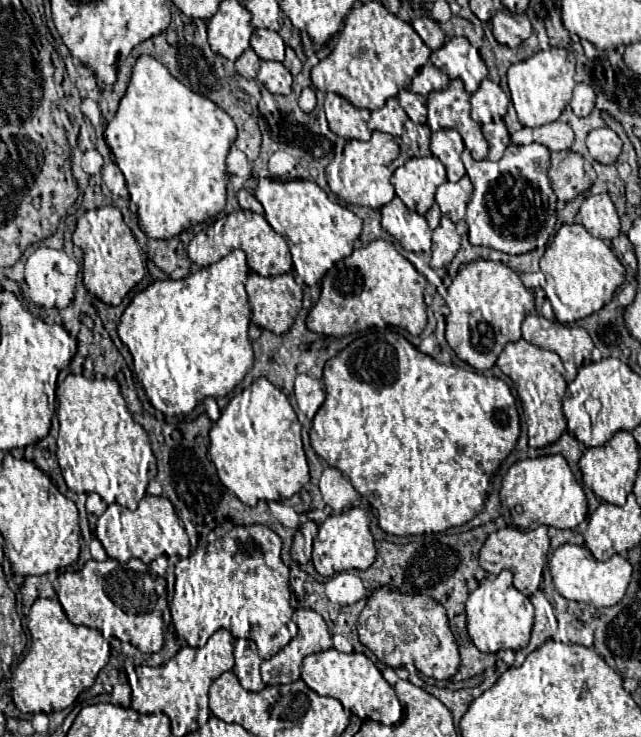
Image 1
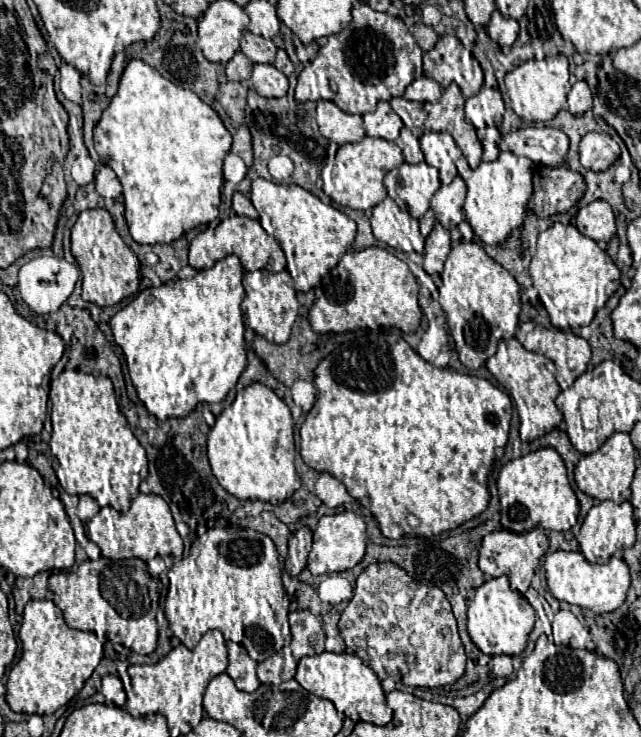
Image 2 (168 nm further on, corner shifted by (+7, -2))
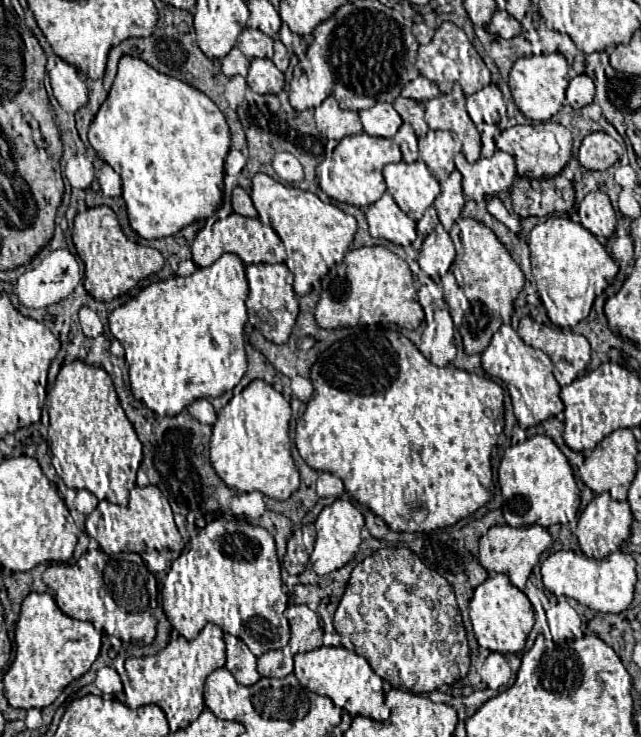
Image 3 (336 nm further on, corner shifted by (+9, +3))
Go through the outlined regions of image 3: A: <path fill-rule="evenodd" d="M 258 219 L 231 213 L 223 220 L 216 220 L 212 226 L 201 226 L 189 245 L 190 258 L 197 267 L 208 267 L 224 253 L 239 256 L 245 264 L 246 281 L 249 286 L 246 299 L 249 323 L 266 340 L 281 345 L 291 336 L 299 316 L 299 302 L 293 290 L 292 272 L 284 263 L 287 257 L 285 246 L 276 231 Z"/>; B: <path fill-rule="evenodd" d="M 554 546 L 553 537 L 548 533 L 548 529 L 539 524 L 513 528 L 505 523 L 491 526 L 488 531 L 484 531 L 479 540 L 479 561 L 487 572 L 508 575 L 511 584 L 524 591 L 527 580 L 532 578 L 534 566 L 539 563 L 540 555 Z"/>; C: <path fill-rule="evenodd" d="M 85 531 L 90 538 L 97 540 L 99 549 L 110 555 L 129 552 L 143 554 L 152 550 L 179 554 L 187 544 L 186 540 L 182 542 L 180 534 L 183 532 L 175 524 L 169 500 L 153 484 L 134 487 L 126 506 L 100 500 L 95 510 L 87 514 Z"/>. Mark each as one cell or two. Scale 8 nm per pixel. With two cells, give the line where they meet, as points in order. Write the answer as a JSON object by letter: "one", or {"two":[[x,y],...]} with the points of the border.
{"A":{"two":[[283,263],[257,262],[245,265]]},"B":"one","C":"one"}

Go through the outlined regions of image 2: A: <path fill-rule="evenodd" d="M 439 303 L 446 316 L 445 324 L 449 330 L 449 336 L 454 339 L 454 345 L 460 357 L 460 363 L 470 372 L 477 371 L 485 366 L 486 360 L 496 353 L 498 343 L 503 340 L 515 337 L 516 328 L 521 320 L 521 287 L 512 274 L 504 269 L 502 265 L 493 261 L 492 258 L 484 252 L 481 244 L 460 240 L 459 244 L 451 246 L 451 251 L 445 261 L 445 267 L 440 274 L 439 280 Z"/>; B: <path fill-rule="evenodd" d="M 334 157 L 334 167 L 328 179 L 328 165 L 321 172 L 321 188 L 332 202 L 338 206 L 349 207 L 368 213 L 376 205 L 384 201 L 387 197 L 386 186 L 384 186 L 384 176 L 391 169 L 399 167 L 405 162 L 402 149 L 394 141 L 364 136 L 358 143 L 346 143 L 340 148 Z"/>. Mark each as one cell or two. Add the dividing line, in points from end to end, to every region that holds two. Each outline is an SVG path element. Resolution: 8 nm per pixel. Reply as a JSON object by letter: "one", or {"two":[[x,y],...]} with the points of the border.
{"A":"one","B":"one"}

